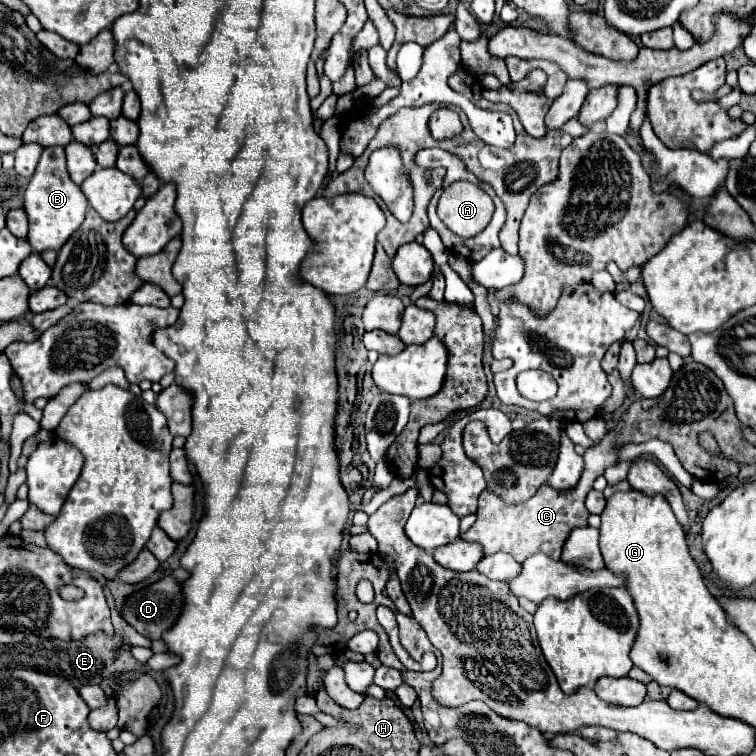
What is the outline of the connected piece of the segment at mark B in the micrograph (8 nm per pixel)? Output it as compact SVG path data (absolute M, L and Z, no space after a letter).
M47 147L37 163L37 169L25 191L25 213L29 217L29 235L27 241L33 253L43 253L47 249L59 251L63 243L79 229L85 219L87 199L81 189L71 181L65 169L65 151L63 147Z

